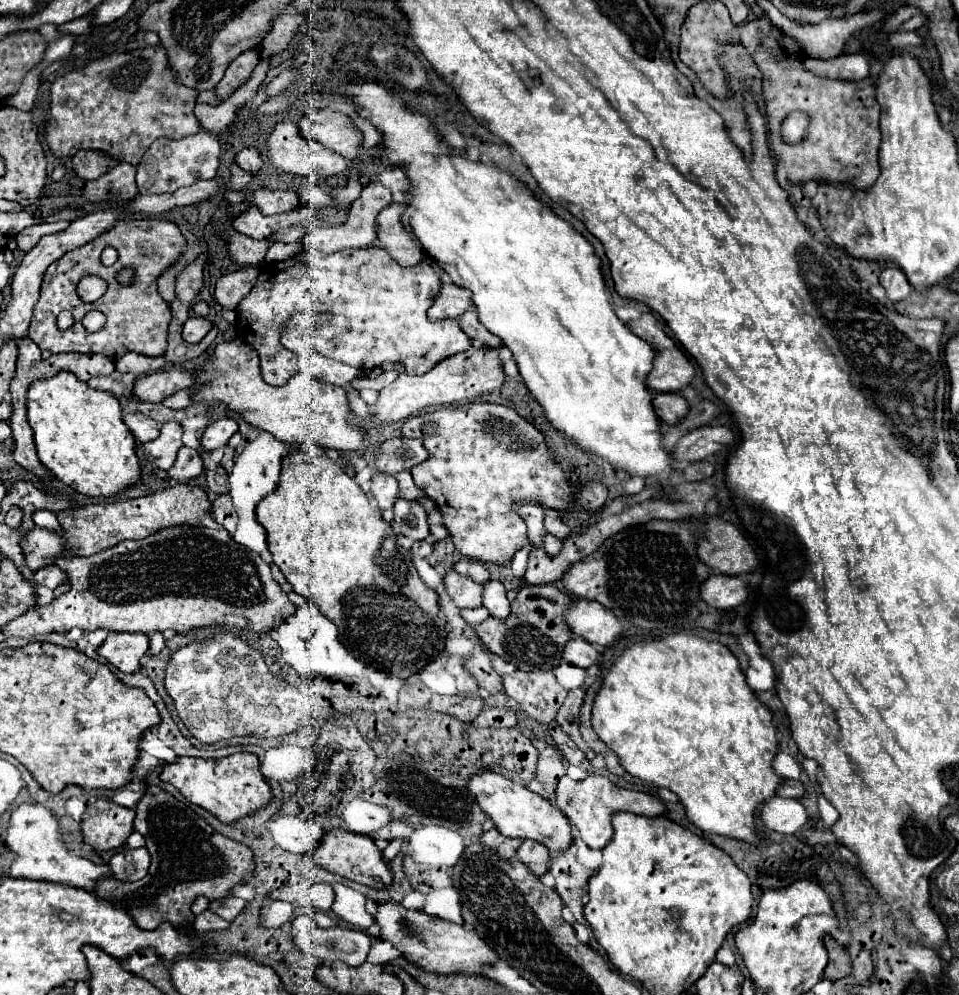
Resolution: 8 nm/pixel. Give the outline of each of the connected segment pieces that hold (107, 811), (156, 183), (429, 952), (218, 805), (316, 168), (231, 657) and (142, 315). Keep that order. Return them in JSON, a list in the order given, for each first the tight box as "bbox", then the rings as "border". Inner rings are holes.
[{"bbox":[81,799,133,851],"border":[[[97,799],[89,803],[83,813],[81,831],[85,843],[93,845],[97,851],[121,847],[133,833],[133,819],[133,809],[121,807],[109,799]]]},{"bbox":[137,131,219,193],"border":[[[199,131],[193,137],[183,137],[181,141],[157,139],[137,165],[139,193],[167,193],[183,185],[191,185],[199,179],[213,179],[219,165],[219,141],[209,131]]]},{"bbox":[373,903,495,975],"border":[[[379,903],[377,913],[373,915],[375,923],[381,927],[379,937],[389,941],[393,947],[397,947],[405,959],[415,963],[417,967],[423,967],[425,971],[433,973],[469,973],[469,975],[481,975],[483,963],[495,963],[495,951],[487,947],[487,943],[473,931],[459,927],[457,923],[449,923],[437,917],[431,917],[423,911],[405,909],[399,903]]]},{"bbox":[159,753,271,823],"border":[[[233,753],[221,759],[177,757],[175,763],[161,765],[159,779],[171,783],[187,801],[211,811],[223,823],[231,823],[271,801],[271,789],[263,781],[259,759],[253,753]]]},{"bbox":[267,121,349,175],"border":[[[283,121],[277,123],[277,127],[273,129],[273,133],[267,137],[267,149],[269,149],[269,157],[271,163],[285,171],[285,173],[293,173],[293,175],[315,175],[315,173],[323,173],[323,175],[339,175],[343,171],[347,171],[349,161],[343,159],[341,155],[335,155],[335,151],[327,151],[327,147],[323,147],[321,143],[313,143],[309,139],[303,139],[299,125],[293,121]]]},{"bbox":[165,631,309,745],"border":[[[221,631],[215,635],[213,641],[189,643],[183,649],[175,651],[165,671],[165,689],[175,701],[179,719],[185,723],[189,733],[207,745],[231,739],[235,735],[281,737],[297,731],[309,719],[309,713],[303,709],[303,699],[299,691],[281,677],[271,675],[261,653],[249,647],[249,643],[241,639],[237,631]]]},{"bbox":[29,219,187,361],"border":[[[123,219],[115,223],[113,229],[107,229],[105,235],[99,235],[91,243],[85,243],[83,247],[77,247],[75,251],[69,251],[55,263],[51,263],[43,275],[41,285],[41,297],[35,305],[33,319],[29,325],[29,339],[41,349],[51,353],[103,353],[111,361],[117,361],[121,355],[135,351],[149,357],[163,355],[165,341],[167,341],[167,327],[171,321],[171,309],[163,301],[163,297],[157,291],[157,279],[163,271],[173,267],[177,259],[183,255],[187,241],[181,233],[181,229],[163,219]],[[113,245],[119,253],[119,259],[115,265],[105,267],[101,265],[101,251],[105,247]],[[131,267],[135,277],[129,285],[123,285],[117,281],[117,275],[121,269]],[[85,275],[97,275],[107,281],[107,293],[97,299],[95,303],[85,303],[77,295],[77,283]],[[97,309],[107,317],[107,323],[97,333],[87,333],[81,325],[81,319],[87,311]],[[61,311],[71,311],[75,323],[61,331],[57,327],[57,315]]]}]

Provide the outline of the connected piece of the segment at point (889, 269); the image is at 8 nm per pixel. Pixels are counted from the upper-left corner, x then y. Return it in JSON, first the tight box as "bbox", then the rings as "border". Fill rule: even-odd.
{"bbox":[879,265,913,303],"border":[[[887,265],[879,277],[881,285],[885,287],[885,293],[887,293],[887,299],[891,303],[897,303],[897,301],[903,301],[907,299],[907,295],[913,291],[911,285],[907,283],[907,277],[903,275],[903,271],[897,267],[897,265]]]}

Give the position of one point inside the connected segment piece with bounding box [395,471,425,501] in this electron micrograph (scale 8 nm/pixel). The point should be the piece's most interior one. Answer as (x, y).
(407, 490)

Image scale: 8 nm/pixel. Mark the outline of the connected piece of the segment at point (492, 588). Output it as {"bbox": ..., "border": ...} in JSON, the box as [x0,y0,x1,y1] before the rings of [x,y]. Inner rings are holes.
{"bbox":[483,581,511,619],"border":[[[489,581],[485,583],[485,593],[483,593],[483,605],[489,609],[489,613],[497,619],[507,619],[511,605],[505,595],[505,587],[499,581]]]}

